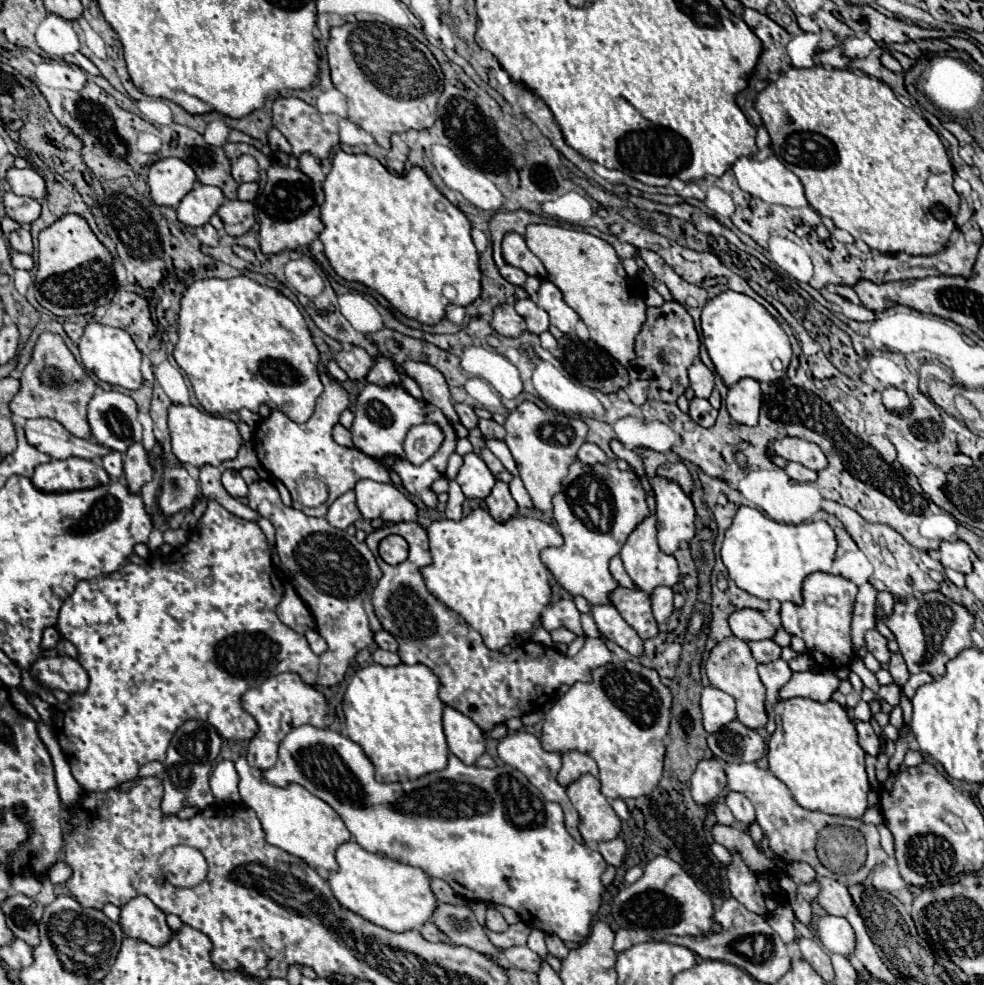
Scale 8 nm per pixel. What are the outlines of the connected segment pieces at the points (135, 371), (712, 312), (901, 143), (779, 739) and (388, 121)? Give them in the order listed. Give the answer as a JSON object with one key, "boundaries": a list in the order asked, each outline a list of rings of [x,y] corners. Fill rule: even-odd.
{"boundaries":[[[[88,324],[84,330],[84,336],[80,338],[80,356],[82,364],[94,372],[102,382],[108,382],[112,386],[122,386],[126,390],[138,390],[144,384],[140,364],[142,364],[142,352],[136,348],[134,340],[130,338],[128,332],[112,326],[102,326],[102,324]]],[[[730,290],[722,292],[708,300],[708,304],[702,308],[700,320],[704,346],[726,386],[732,386],[746,376],[758,382],[774,382],[786,374],[788,362],[792,358],[788,336],[774,316],[750,296]]],[[[822,66],[788,68],[786,74],[782,74],[776,82],[768,84],[756,96],[754,106],[760,112],[764,126],[768,128],[768,134],[770,134],[772,146],[774,146],[774,154],[778,156],[778,160],[800,178],[810,206],[814,206],[814,210],[818,210],[822,216],[828,216],[836,224],[836,228],[850,232],[854,236],[854,240],[862,240],[872,250],[880,250],[884,254],[906,252],[906,254],[914,254],[914,256],[930,256],[930,254],[938,254],[946,246],[950,234],[956,230],[956,216],[960,210],[960,196],[956,194],[956,190],[952,186],[954,184],[952,162],[946,154],[946,148],[944,148],[940,136],[934,132],[934,128],[922,116],[918,116],[912,108],[906,108],[888,86],[878,82],[878,78],[868,76],[864,72],[854,72],[854,70],[834,70],[834,68],[824,70]]],[[[790,698],[780,700],[774,706],[776,712],[776,732],[768,742],[768,764],[770,772],[782,780],[794,794],[796,802],[808,810],[820,810],[826,814],[862,818],[868,808],[868,776],[866,776],[866,752],[858,744],[856,724],[850,718],[848,710],[834,700],[814,702],[808,698]]],[[[348,22],[330,30],[326,52],[331,80],[336,90],[340,90],[348,100],[348,118],[372,134],[380,146],[390,148],[390,136],[394,132],[424,130],[434,124],[436,104],[444,88],[444,74],[428,46],[412,34],[380,22]]]]}

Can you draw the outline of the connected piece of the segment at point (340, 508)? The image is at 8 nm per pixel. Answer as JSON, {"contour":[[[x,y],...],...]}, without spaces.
{"contour":[[[348,490],[346,494],[342,494],[328,510],[326,520],[334,526],[334,528],[342,528],[346,530],[350,524],[354,524],[360,518],[360,510],[356,508],[356,494],[354,490]]]}

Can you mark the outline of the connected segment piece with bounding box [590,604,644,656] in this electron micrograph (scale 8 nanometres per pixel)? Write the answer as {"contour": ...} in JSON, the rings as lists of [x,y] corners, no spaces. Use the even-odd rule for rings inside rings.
{"contour":[[[590,604],[590,614],[600,630],[600,634],[624,650],[628,650],[632,656],[642,654],[642,638],[636,634],[636,630],[620,616],[620,612],[612,604]]]}

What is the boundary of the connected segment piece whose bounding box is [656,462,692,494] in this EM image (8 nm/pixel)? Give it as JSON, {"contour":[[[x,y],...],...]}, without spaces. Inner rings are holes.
{"contour":[[[684,462],[664,464],[664,466],[660,466],[656,472],[658,472],[658,476],[664,476],[664,478],[670,478],[670,480],[678,482],[678,484],[682,486],[682,490],[684,490],[686,494],[690,494],[690,490],[692,490],[692,476],[690,476],[688,468],[684,466]]]}

